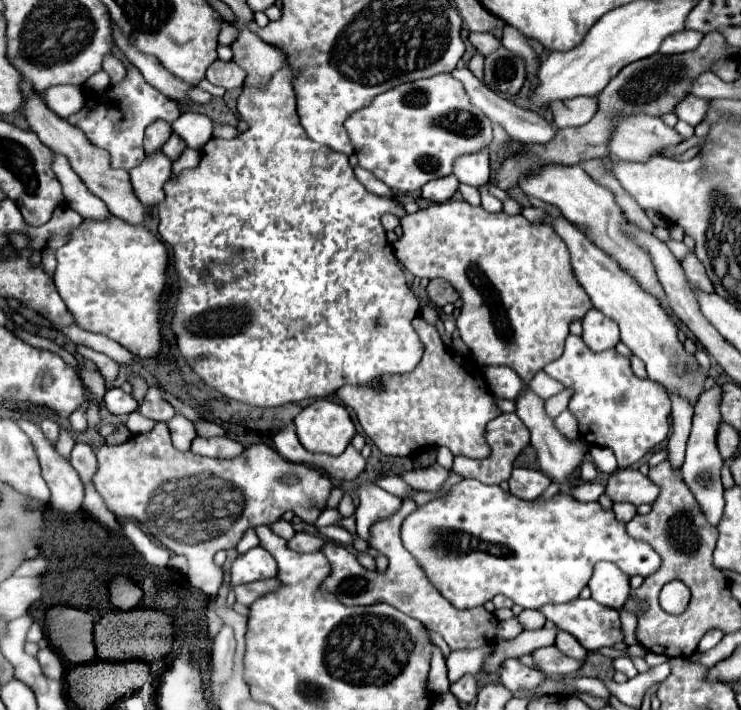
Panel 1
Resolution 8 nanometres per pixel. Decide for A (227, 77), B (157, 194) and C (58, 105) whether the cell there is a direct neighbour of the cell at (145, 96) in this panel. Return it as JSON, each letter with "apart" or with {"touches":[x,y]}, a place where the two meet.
{"A":"apart","B":{"touches":[138,165]},"C":{"touches":[78,110]}}

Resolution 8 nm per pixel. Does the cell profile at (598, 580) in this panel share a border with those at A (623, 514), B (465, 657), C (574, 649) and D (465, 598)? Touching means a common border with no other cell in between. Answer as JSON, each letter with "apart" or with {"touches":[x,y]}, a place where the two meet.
{"A":"apart","B":"apart","C":"apart","D":{"touches":[612,563]}}

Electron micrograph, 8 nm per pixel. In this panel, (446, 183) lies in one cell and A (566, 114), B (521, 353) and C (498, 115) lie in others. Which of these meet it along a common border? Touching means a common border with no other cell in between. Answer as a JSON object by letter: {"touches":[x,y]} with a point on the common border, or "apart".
{"A":"apart","B":{"touches":[443,201]},"C":"apart"}

